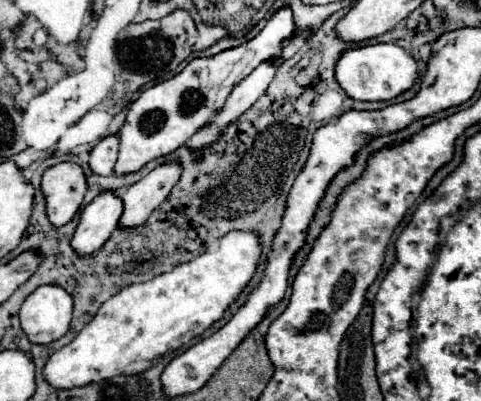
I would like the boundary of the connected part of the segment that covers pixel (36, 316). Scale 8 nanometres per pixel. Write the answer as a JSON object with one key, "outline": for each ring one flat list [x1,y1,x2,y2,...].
{"outline":[[59,286,37,288,21,306,21,328,33,344,49,344,65,336,71,324,73,298]]}

